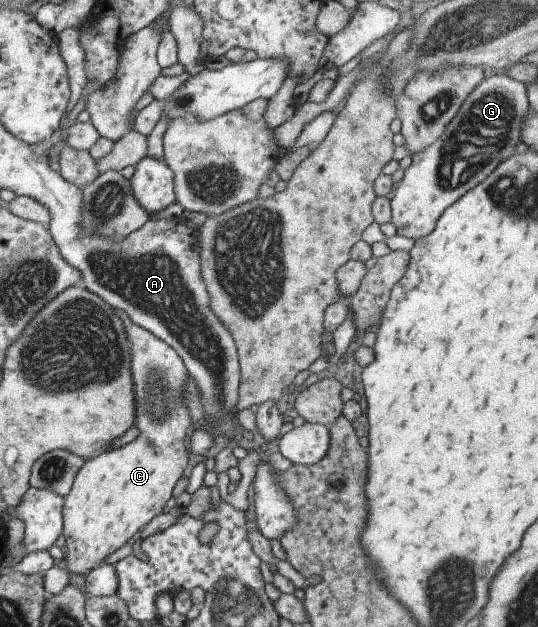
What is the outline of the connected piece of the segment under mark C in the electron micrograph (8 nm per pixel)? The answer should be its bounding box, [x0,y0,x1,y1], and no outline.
[61,309,193,575]

